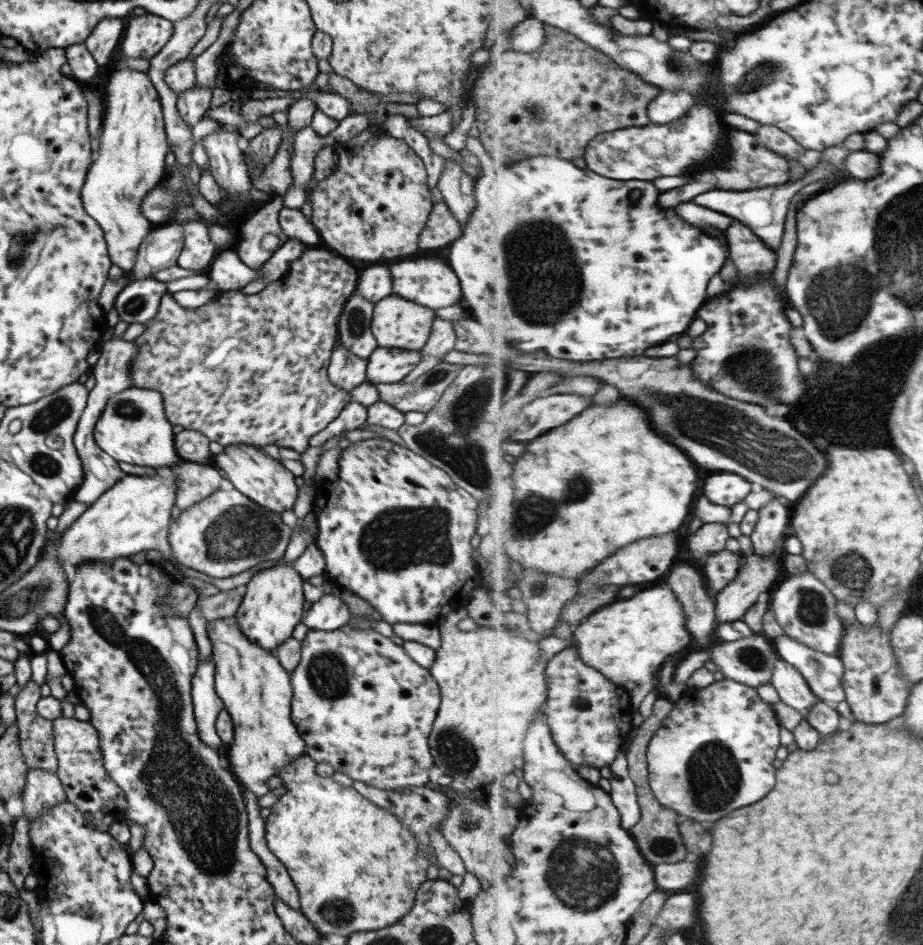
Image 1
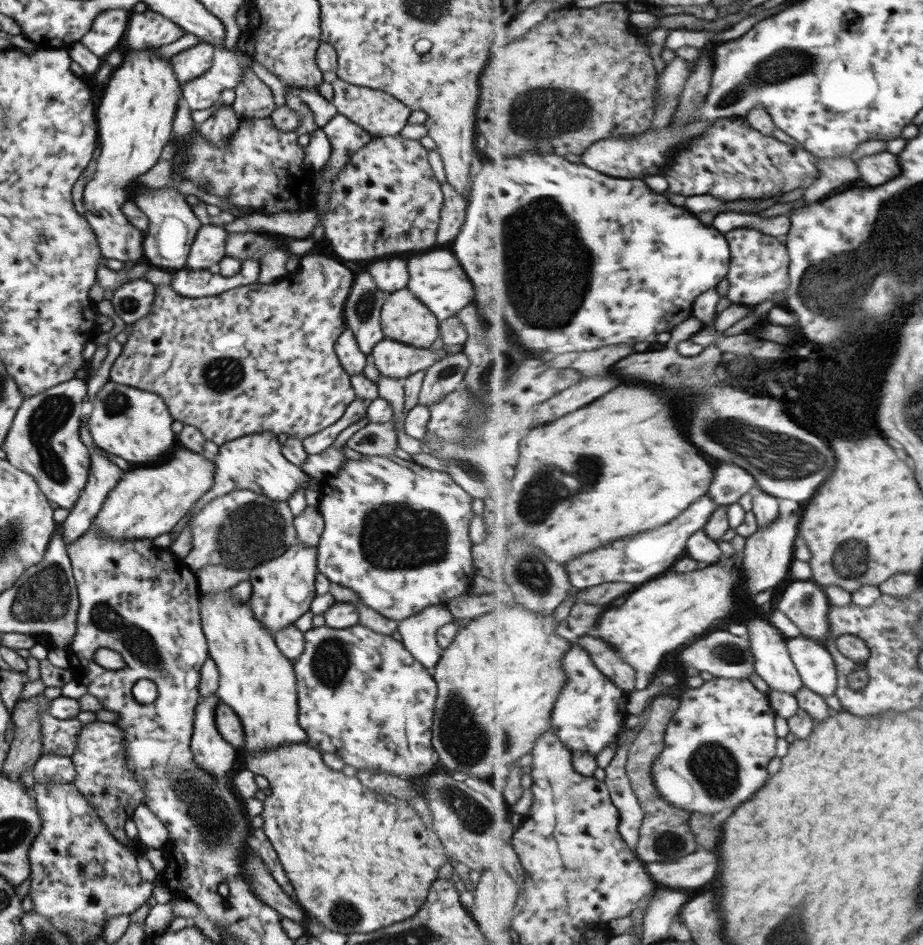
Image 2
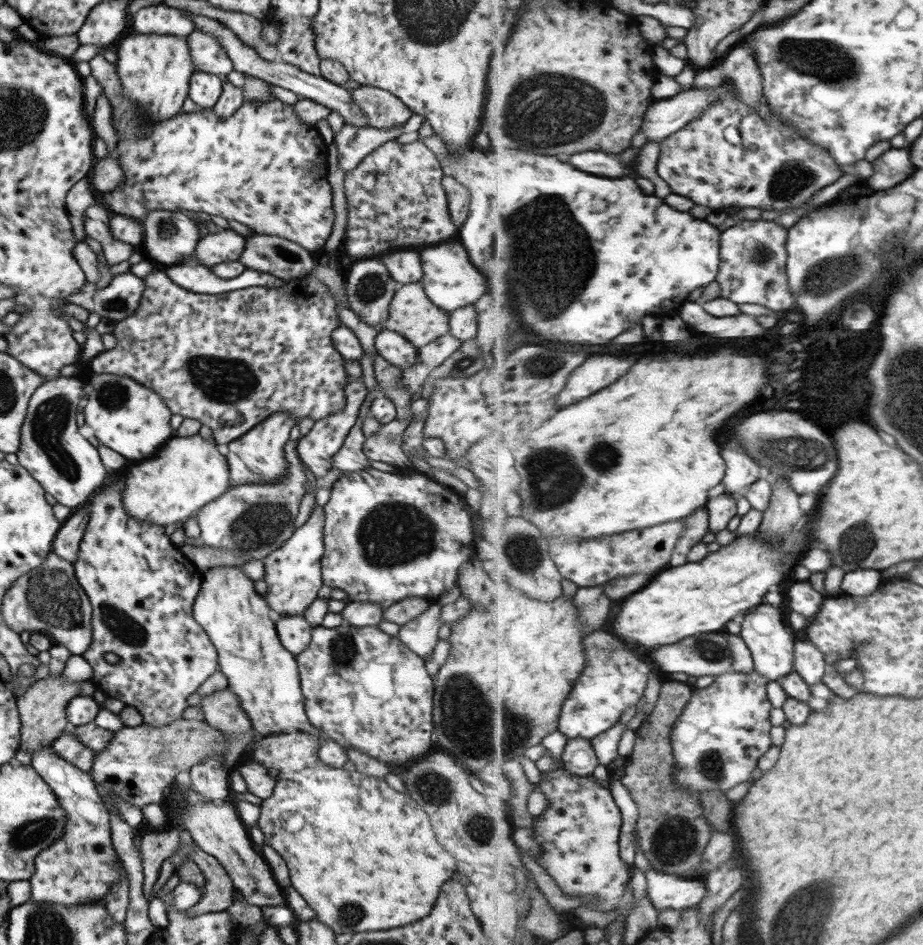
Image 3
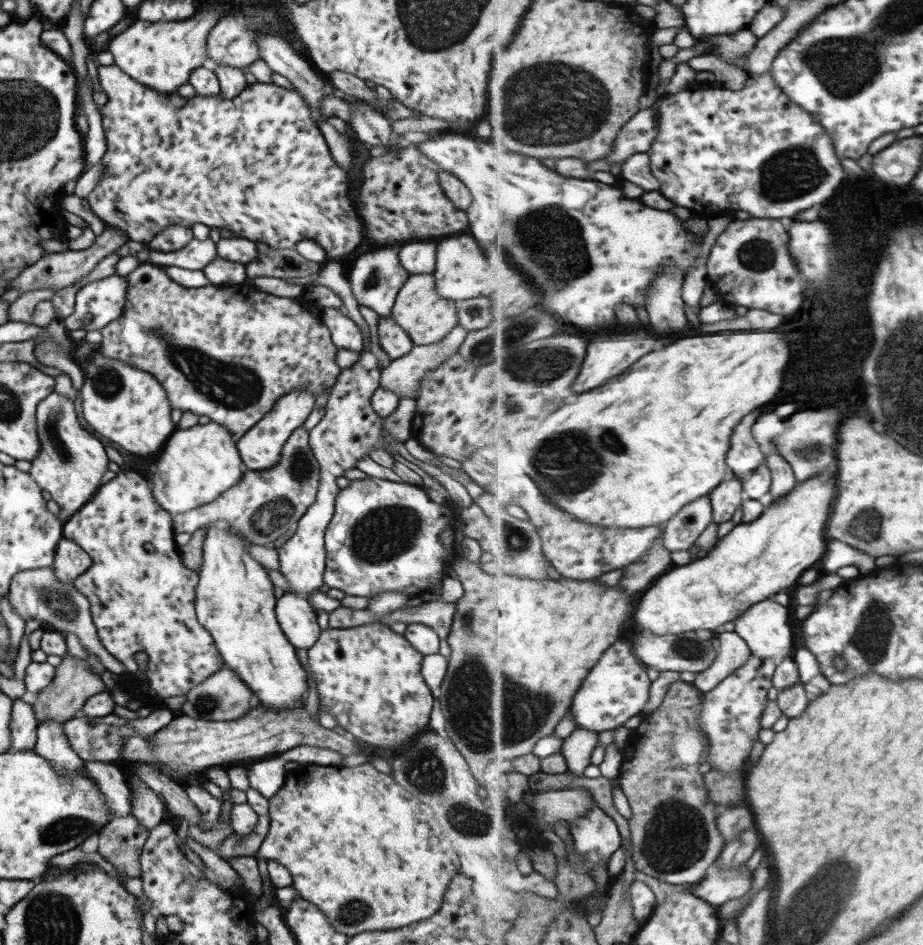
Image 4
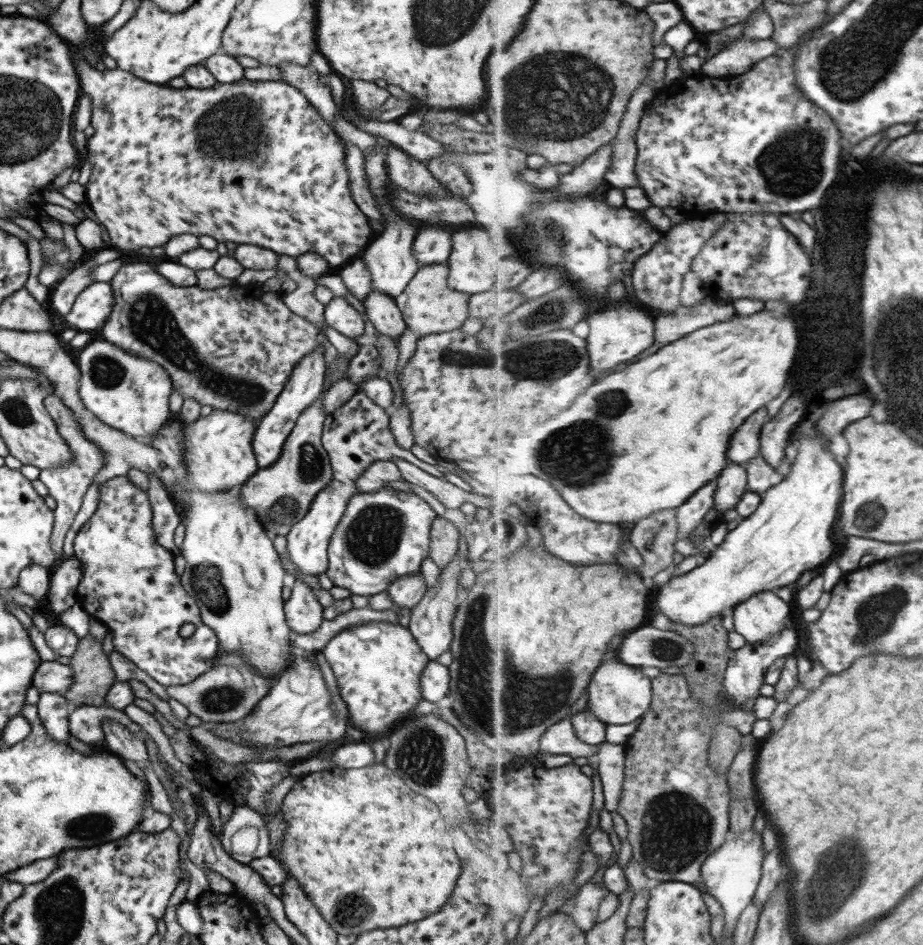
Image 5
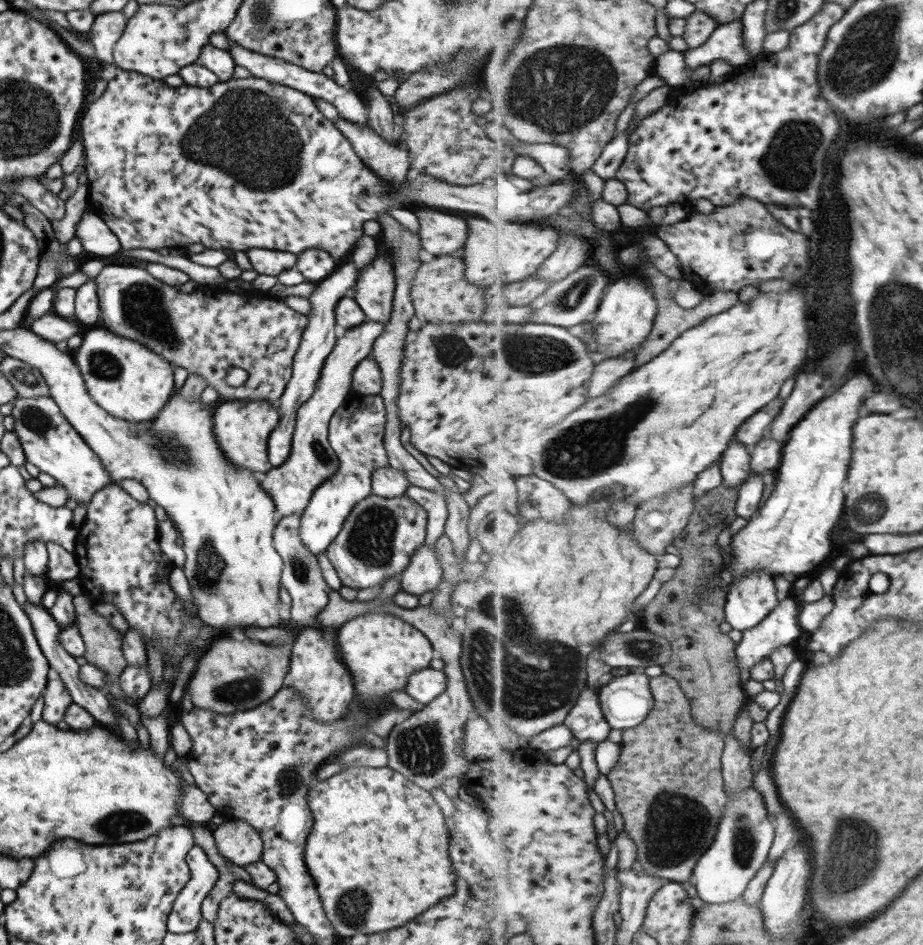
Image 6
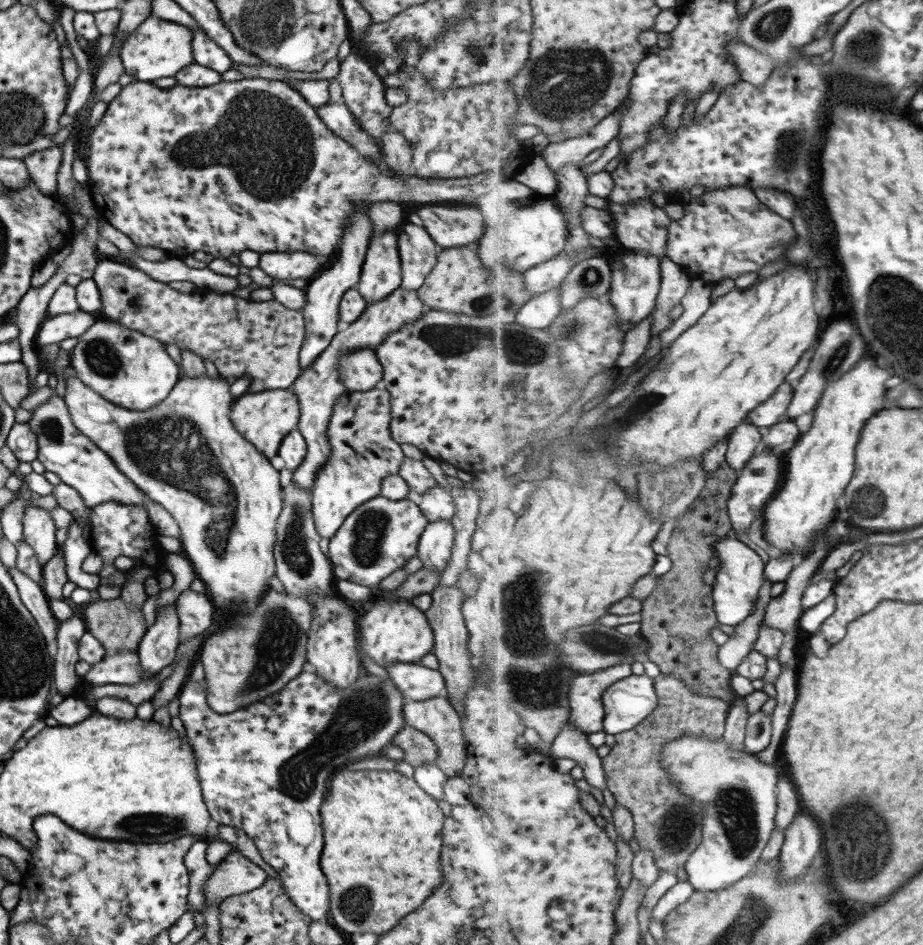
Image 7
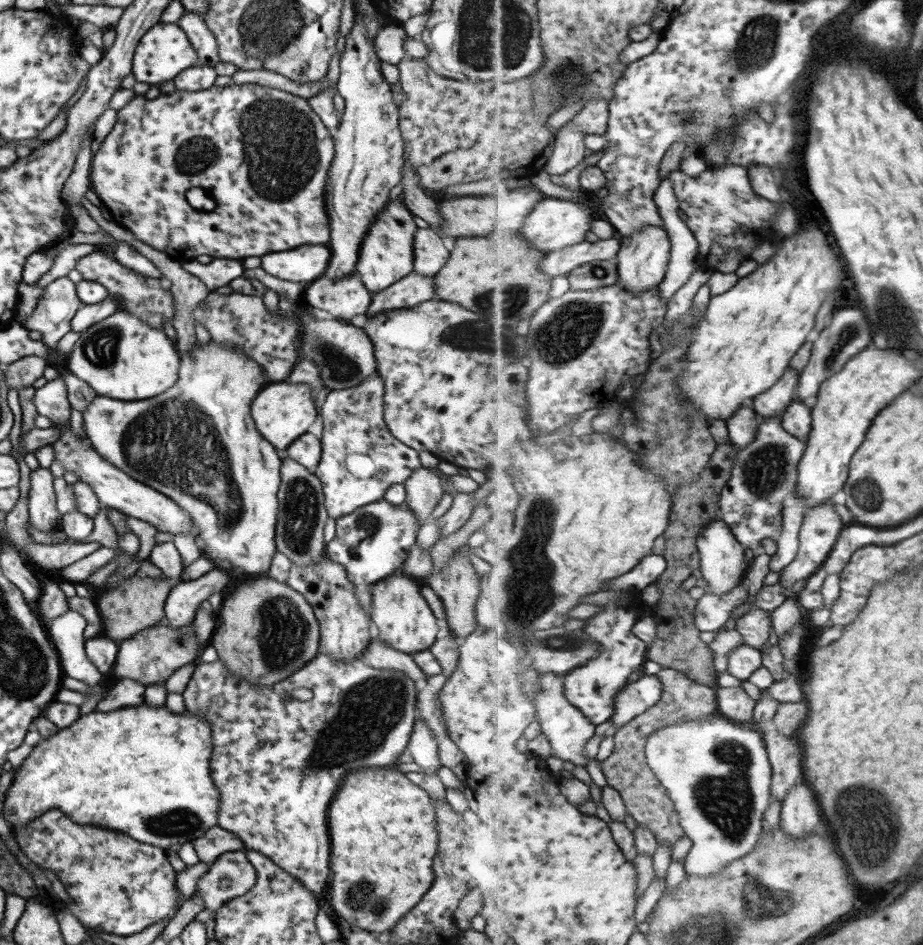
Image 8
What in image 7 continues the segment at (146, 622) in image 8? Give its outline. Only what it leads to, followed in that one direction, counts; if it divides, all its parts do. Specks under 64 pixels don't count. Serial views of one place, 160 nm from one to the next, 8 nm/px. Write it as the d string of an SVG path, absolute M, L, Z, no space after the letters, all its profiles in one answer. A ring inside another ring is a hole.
M120 597L109 600L94 600L81 608L83 622L86 626L85 632L91 633L92 637L100 642L100 645L105 649L105 655L135 651L146 631L141 608L142 606L137 606L137 604L125 604Z

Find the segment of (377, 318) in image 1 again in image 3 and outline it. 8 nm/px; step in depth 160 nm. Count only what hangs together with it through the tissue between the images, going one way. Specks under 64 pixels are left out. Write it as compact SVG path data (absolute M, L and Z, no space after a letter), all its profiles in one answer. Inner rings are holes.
M419 282L404 284L393 293L382 328L397 332L418 349L448 332L448 314L427 298Z

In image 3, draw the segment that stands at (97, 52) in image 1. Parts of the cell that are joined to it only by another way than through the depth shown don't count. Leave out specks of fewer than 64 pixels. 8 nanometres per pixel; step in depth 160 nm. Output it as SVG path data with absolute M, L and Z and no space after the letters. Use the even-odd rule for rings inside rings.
M104 1L95 6L87 13L87 18L79 31L75 34L80 44L94 44L101 51L113 44L117 38L123 36L129 27L127 2L125 1Z

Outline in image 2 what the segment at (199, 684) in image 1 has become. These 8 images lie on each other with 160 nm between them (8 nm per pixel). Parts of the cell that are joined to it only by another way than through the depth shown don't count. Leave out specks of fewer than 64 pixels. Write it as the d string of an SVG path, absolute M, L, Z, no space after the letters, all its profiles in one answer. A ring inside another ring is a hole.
M214 695L203 697L201 703L197 703L194 712L192 724L192 735L190 736L190 750L193 762L200 767L201 770L208 772L217 779L228 778L236 768L238 750L235 750L224 738L217 732L214 723L214 710L219 698Z

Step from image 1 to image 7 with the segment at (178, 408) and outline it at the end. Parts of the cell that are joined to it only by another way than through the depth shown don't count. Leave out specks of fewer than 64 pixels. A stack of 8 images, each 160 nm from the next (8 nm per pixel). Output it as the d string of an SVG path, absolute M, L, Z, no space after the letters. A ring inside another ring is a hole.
M112 258L97 261L90 279L96 284L101 299L101 312L107 320L122 327L156 338L163 345L175 343L178 348L209 359L219 375L231 384L241 376L247 376L249 393L264 390L290 389L299 376L298 352L304 337L304 318L301 311L289 310L275 299L256 302L253 298L237 298L237 294L215 294L214 290L193 290L193 294L181 294L167 284L153 280Z

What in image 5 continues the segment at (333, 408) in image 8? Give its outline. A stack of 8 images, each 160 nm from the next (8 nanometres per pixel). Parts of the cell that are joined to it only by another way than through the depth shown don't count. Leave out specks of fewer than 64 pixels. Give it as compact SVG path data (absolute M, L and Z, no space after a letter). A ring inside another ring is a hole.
M361 345L358 351L350 358L344 377L355 384L356 390L351 397L340 407L325 415L321 431L321 444L328 454L331 465L331 481L313 498L304 518L301 518L288 530L284 536L286 540L289 560L295 564L299 572L316 576L326 571L327 546L333 530L344 514L345 505L353 494L357 494L355 481L376 460L389 461L393 457L405 459L418 464L420 469L439 480L445 480L443 471L438 466L431 466L420 462L407 450L397 446L391 434L388 418L389 411L383 410L365 396L360 388L366 378L380 375L378 352L373 345Z

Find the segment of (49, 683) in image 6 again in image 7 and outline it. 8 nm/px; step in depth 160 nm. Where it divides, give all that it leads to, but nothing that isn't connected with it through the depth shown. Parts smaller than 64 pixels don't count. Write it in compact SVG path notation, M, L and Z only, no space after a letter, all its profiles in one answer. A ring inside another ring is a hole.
M71 614L67 621L59 622L56 628L55 653L53 660L53 684L55 692L67 697L74 695L80 684L80 678L74 671L74 664L78 661L77 643L79 637L85 632L83 620Z

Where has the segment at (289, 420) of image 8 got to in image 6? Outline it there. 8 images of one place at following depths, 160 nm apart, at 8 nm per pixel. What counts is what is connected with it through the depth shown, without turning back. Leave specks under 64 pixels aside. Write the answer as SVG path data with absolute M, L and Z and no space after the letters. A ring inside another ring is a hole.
M231 401L221 403L214 410L212 431L218 449L237 470L249 470L258 475L269 471L267 437L279 422L278 407L279 404L269 401Z

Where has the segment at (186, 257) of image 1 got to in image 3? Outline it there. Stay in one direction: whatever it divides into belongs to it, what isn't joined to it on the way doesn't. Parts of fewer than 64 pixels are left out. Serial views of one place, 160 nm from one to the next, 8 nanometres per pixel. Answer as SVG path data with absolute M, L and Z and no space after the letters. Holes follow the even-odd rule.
M231 229L207 233L201 237L194 248L196 264L211 268L220 262L237 261L245 244L245 237Z

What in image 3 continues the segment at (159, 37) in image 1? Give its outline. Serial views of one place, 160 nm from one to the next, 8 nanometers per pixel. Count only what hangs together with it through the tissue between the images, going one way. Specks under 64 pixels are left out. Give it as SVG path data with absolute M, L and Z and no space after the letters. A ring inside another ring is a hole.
M159 3L137 10L129 22L133 34L159 34L159 36L187 37L193 31L193 22L185 13Z

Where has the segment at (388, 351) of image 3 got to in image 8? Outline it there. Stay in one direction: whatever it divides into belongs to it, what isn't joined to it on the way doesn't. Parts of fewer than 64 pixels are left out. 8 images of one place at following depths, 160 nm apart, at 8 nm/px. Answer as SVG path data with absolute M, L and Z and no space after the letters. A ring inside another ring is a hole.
M400 197L387 201L384 208L376 214L371 228L361 240L354 264L355 274L371 294L384 290L412 272L412 242L417 229L413 215L405 208Z

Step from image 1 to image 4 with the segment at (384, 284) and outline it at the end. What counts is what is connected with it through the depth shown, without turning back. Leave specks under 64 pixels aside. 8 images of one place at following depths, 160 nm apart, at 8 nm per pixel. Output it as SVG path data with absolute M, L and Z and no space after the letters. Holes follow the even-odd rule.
M414 240L401 245L398 252L398 259L401 268L408 275L432 274L435 266L436 240Z

